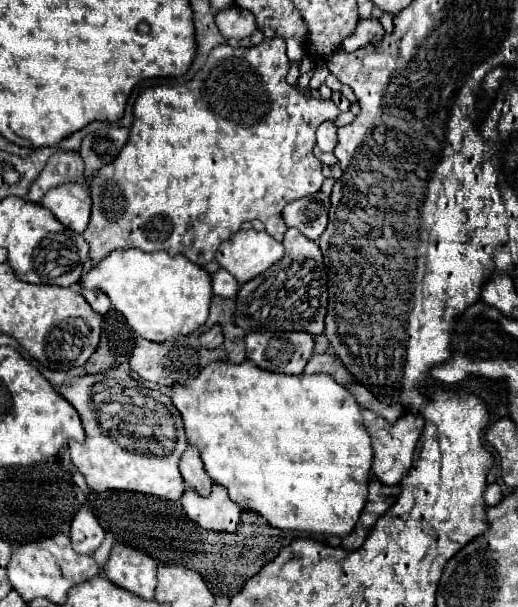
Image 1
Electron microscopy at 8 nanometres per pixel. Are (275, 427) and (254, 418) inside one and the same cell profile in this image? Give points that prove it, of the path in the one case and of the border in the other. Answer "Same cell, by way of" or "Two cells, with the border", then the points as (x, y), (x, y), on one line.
Same cell, by way of (265, 424)

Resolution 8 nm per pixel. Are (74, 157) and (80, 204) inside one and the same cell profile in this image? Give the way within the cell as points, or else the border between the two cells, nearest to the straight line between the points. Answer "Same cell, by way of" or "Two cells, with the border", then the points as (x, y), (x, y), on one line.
Two cells, with the border (39, 204), (42, 197), (50, 189), (64, 183), (84, 181)

